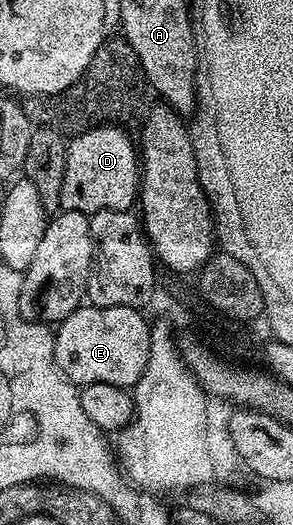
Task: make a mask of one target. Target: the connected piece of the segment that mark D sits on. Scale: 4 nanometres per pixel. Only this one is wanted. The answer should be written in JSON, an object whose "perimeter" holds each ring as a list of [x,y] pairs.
{"perimeter":[[[103,122],[98,126],[87,126],[79,136],[70,137],[65,158],[65,182],[61,182],[60,209],[64,212],[86,212],[94,214],[101,210],[134,209],[137,204],[141,183],[141,160],[137,155],[137,144],[122,132],[122,127],[111,122]]]}

